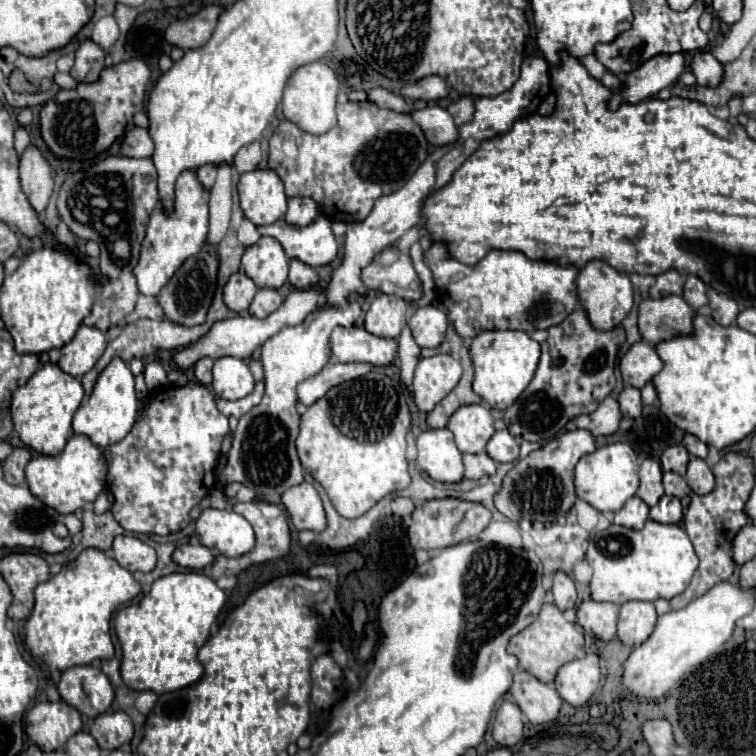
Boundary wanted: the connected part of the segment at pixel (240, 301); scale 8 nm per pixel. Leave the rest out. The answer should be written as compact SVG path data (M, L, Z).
M239 270L229 278L229 282L223 290L223 300L225 300L227 308L231 308L235 312L243 312L253 302L257 290L259 290L259 286L243 270Z

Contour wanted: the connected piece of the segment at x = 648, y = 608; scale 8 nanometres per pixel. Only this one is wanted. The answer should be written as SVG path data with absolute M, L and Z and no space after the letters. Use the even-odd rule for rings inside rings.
M629 600L619 608L617 638L625 646L639 646L651 636L655 622L657 622L657 614L653 602Z

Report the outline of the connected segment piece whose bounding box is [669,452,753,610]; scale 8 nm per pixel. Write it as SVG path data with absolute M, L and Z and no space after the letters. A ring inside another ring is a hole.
M727 452L713 466L713 474L715 474L715 480L717 480L715 490L705 494L705 496L693 494L691 504L687 508L687 514L683 518L685 532L691 538L695 554L699 558L699 568L693 576L689 588L683 594L669 600L671 610L685 608L685 604L693 602L697 596L703 596L717 582L729 580L733 570L735 570L735 562L731 558L731 542L733 542L735 534L739 532L739 528L743 528L749 522L743 508L745 508L745 502L747 502L747 498L753 490L753 458L749 458L745 454Z

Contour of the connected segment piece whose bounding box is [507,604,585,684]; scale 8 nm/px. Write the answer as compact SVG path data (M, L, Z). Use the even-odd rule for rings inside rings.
M545 604L541 608L541 614L539 618L527 626L523 632L519 632L517 636L511 638L509 646L507 646L507 652L517 656L519 660L519 666L527 672L531 672L533 676L537 676L537 680L541 682L553 682L555 680L555 674L557 670L565 664L565 662L571 662L575 658L581 658L585 656L585 650L583 650L583 634L581 630L567 622L563 618L563 612L555 606L555 604Z

